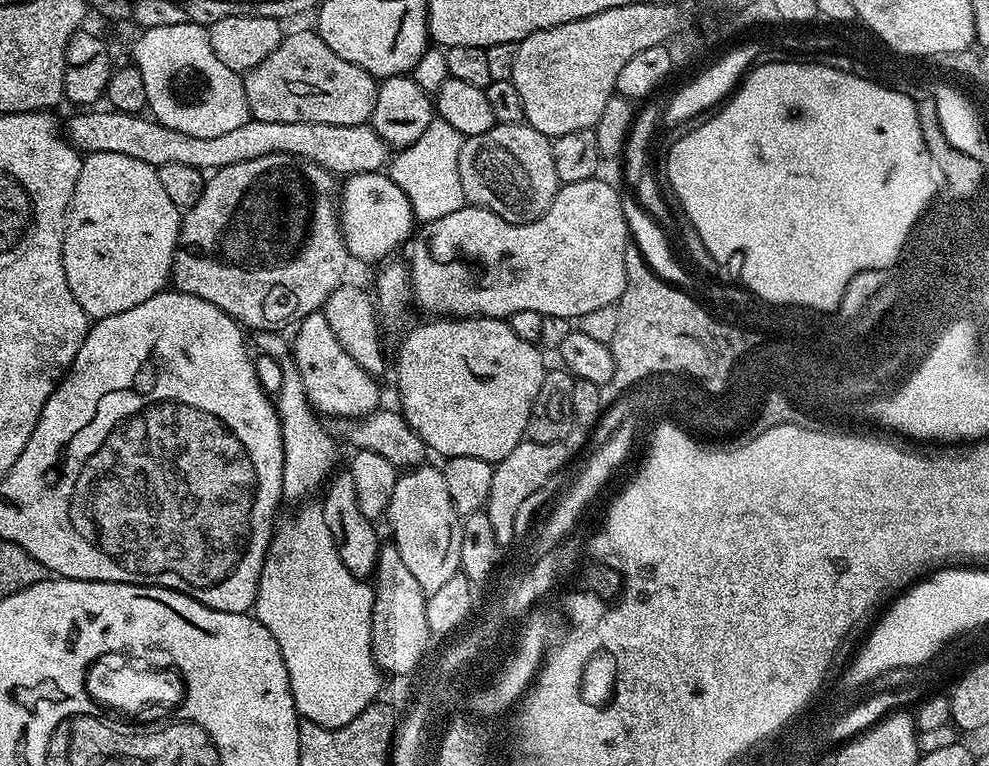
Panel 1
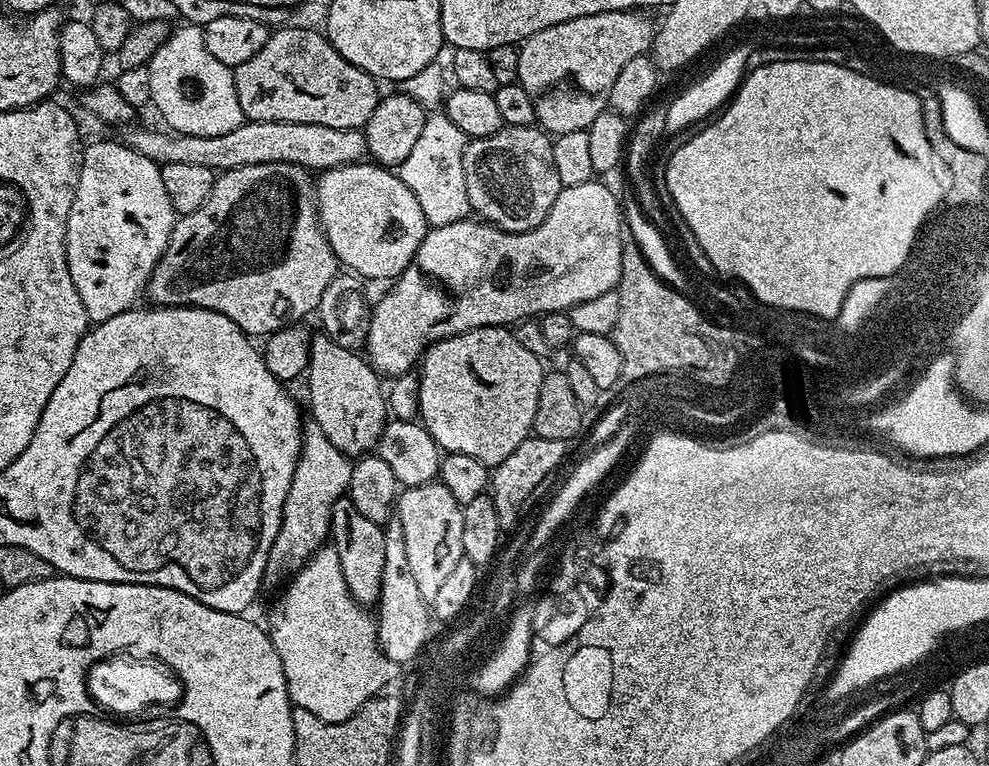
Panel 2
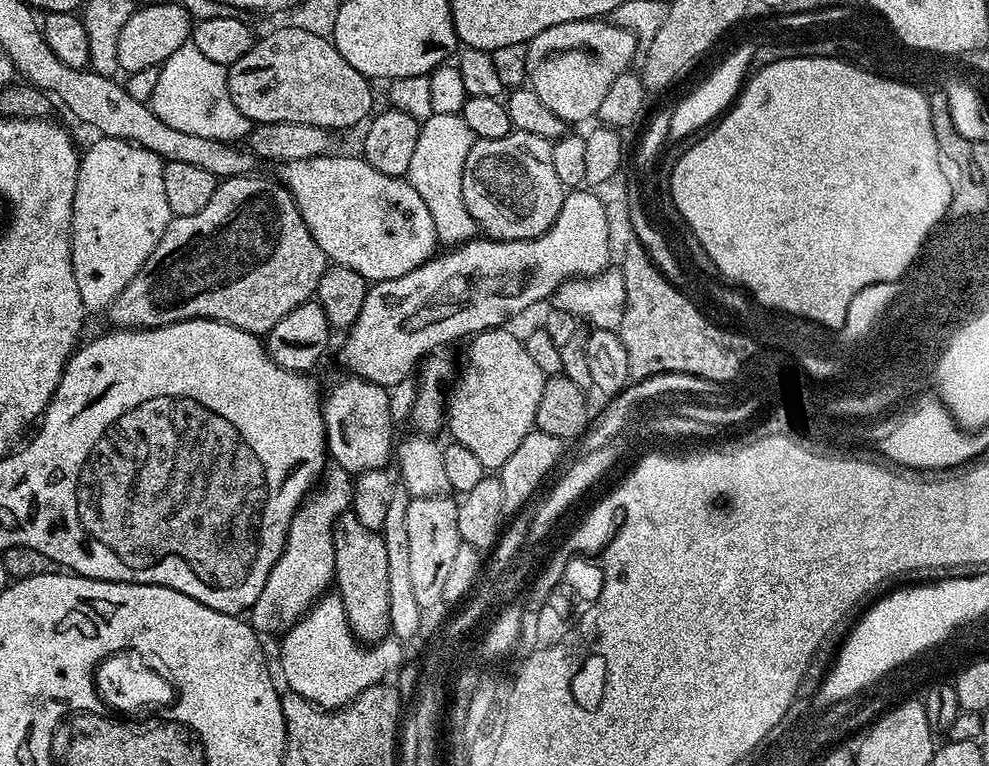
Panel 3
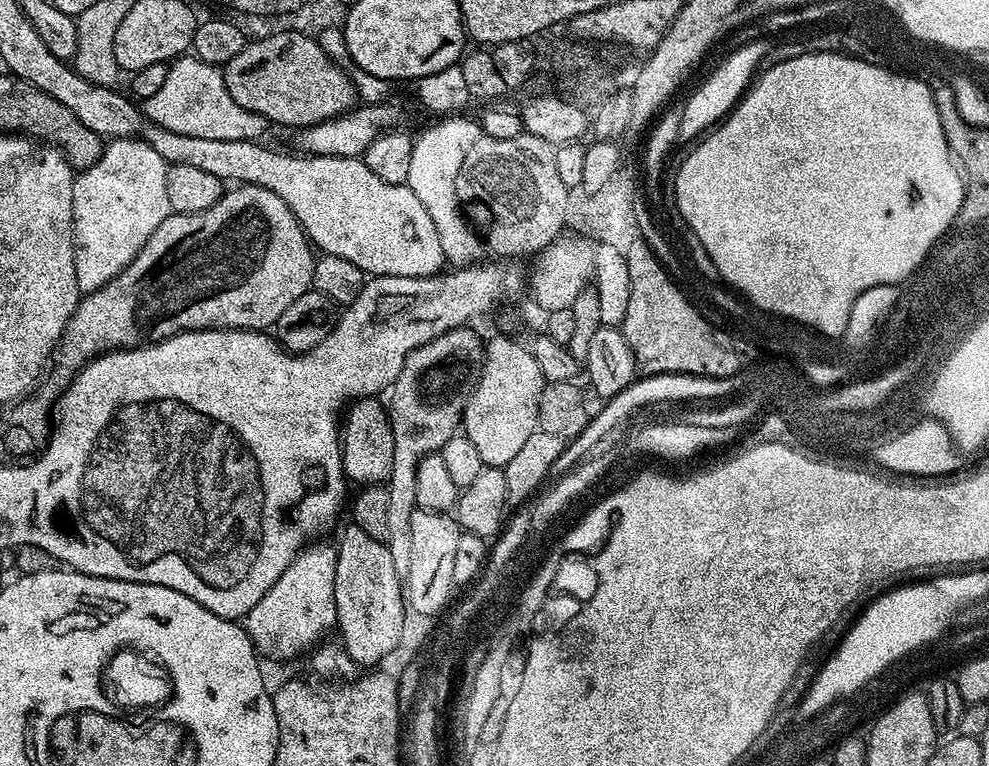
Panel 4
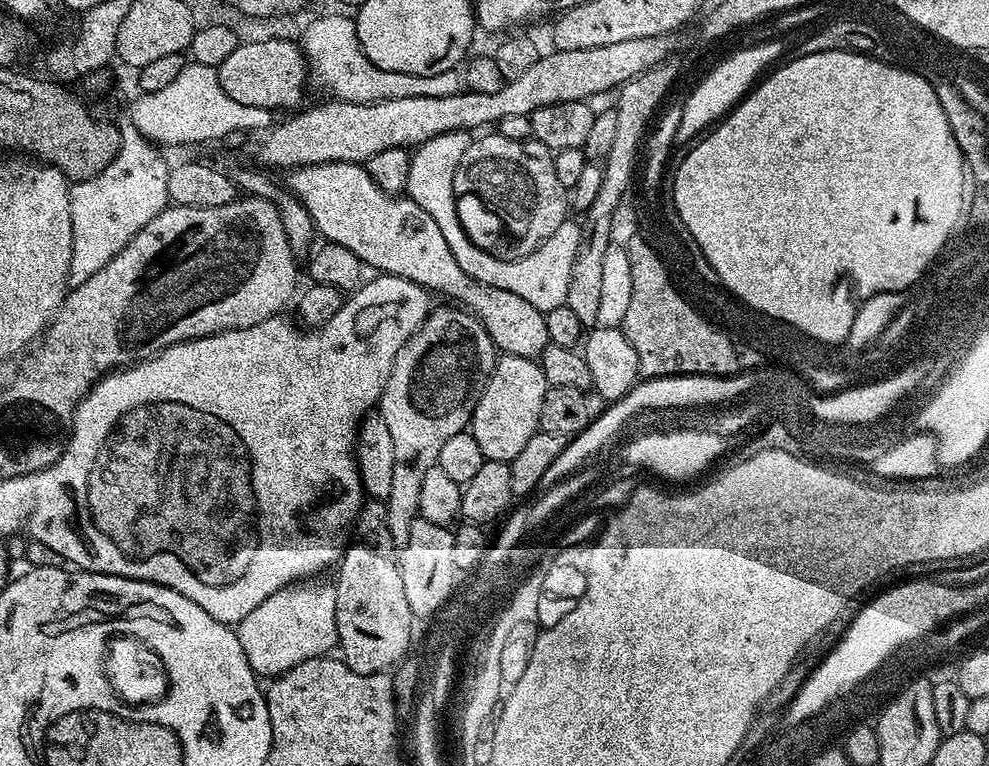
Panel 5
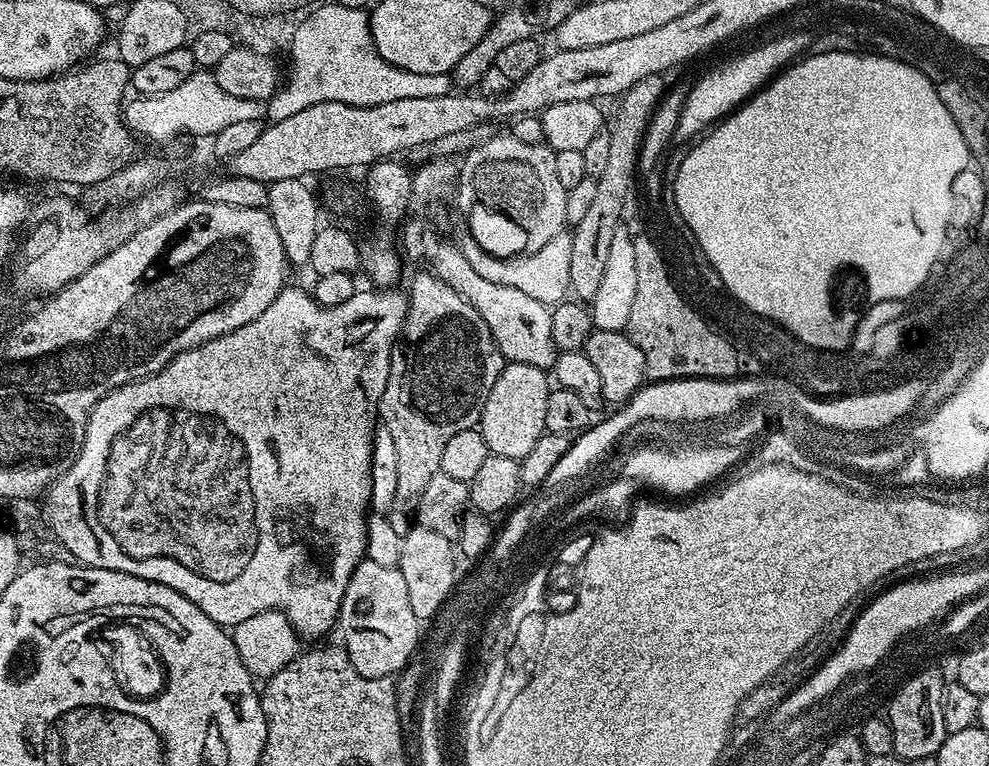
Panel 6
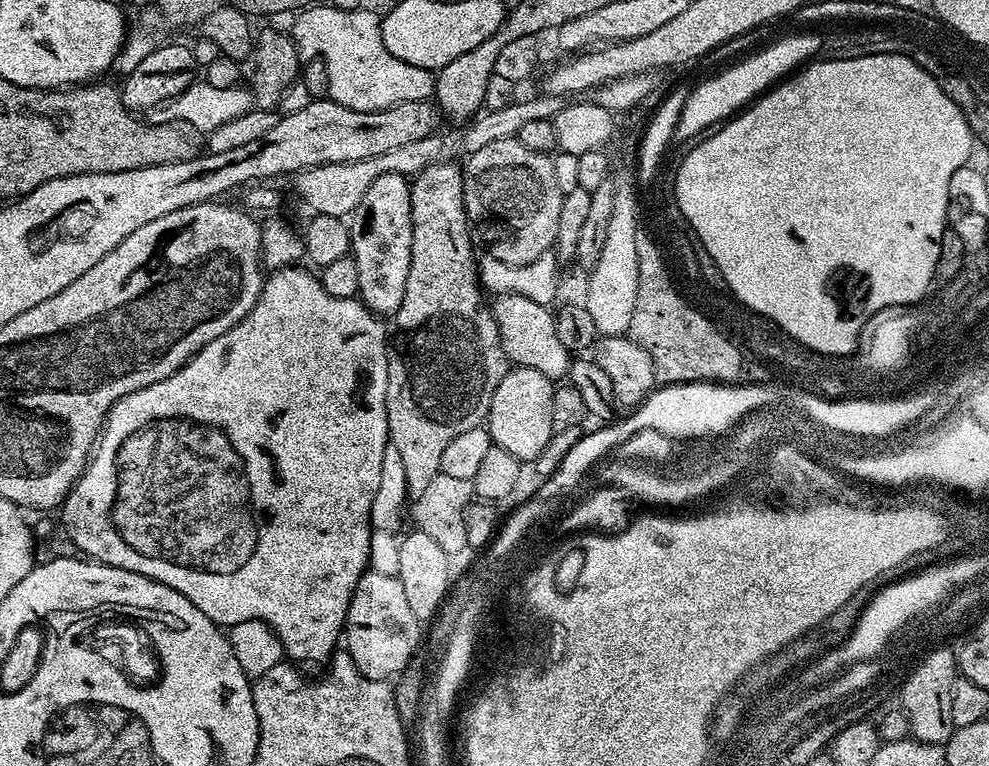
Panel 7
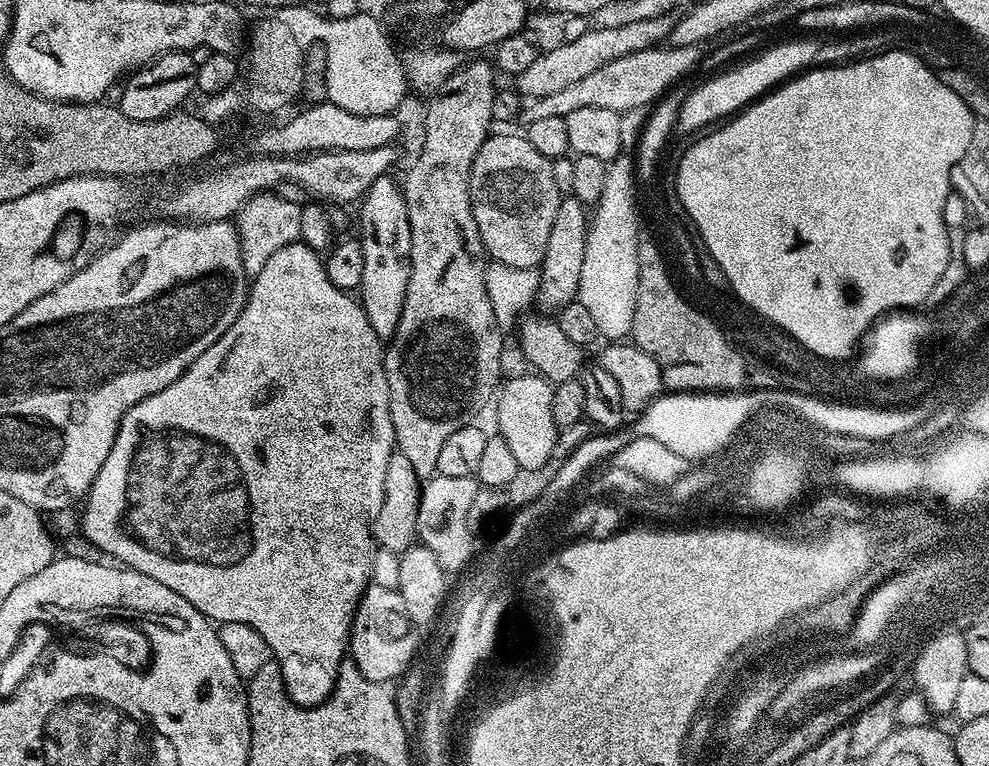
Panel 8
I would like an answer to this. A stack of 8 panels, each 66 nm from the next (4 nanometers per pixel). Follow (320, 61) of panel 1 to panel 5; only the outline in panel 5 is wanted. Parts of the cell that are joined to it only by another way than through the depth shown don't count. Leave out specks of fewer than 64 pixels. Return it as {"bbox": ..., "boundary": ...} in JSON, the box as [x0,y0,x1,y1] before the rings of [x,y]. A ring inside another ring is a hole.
{"bbox":[218,39,309,110],"boundary":[[[295,39],[241,44],[234,54],[226,58],[218,69],[222,90],[242,102],[242,106],[258,106],[269,110],[276,108],[295,109],[304,96],[304,83],[309,83],[309,64],[301,45]]]}

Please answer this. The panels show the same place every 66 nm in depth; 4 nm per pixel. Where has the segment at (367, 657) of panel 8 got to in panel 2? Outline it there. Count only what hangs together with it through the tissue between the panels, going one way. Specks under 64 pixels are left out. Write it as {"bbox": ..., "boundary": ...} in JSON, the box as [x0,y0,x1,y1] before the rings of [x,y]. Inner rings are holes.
{"bbox":[330,498,386,605],"boundary":[[[345,498],[338,501],[332,511],[330,540],[338,554],[338,562],[342,562],[342,578],[346,578],[350,594],[359,604],[375,605],[380,599],[382,566],[386,566],[384,528],[366,518],[354,502]]]}

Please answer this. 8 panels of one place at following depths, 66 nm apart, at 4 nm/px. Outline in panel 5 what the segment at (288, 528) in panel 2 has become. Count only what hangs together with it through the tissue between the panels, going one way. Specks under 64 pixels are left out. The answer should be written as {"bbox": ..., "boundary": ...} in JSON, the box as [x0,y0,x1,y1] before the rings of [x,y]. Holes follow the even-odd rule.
{"bbox":[235,582,338,678],"boundary":[[[297,582],[288,584],[282,590],[270,594],[266,602],[258,602],[246,618],[235,625],[238,642],[242,642],[242,650],[246,654],[246,662],[250,662],[253,672],[257,677],[275,678],[306,662],[315,656],[327,656],[337,647],[338,626],[336,625],[336,585],[328,582],[324,584],[312,584],[316,582]]]}

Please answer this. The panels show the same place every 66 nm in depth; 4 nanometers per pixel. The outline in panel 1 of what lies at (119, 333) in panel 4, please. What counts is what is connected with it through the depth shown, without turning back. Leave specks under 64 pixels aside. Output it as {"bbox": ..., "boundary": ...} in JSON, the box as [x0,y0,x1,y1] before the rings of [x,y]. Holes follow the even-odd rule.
{"bbox":[171,154,350,332],"boundary":[[[266,154],[262,158],[250,158],[246,162],[234,162],[234,166],[217,168],[205,179],[204,193],[194,206],[183,213],[180,221],[180,237],[176,243],[176,259],[172,261],[171,287],[178,292],[194,294],[222,310],[245,329],[257,328],[260,332],[276,332],[287,324],[295,325],[312,312],[323,309],[334,289],[345,283],[350,257],[344,244],[344,234],[340,230],[338,211],[338,180],[333,173],[327,172],[309,160],[290,154]]]}

